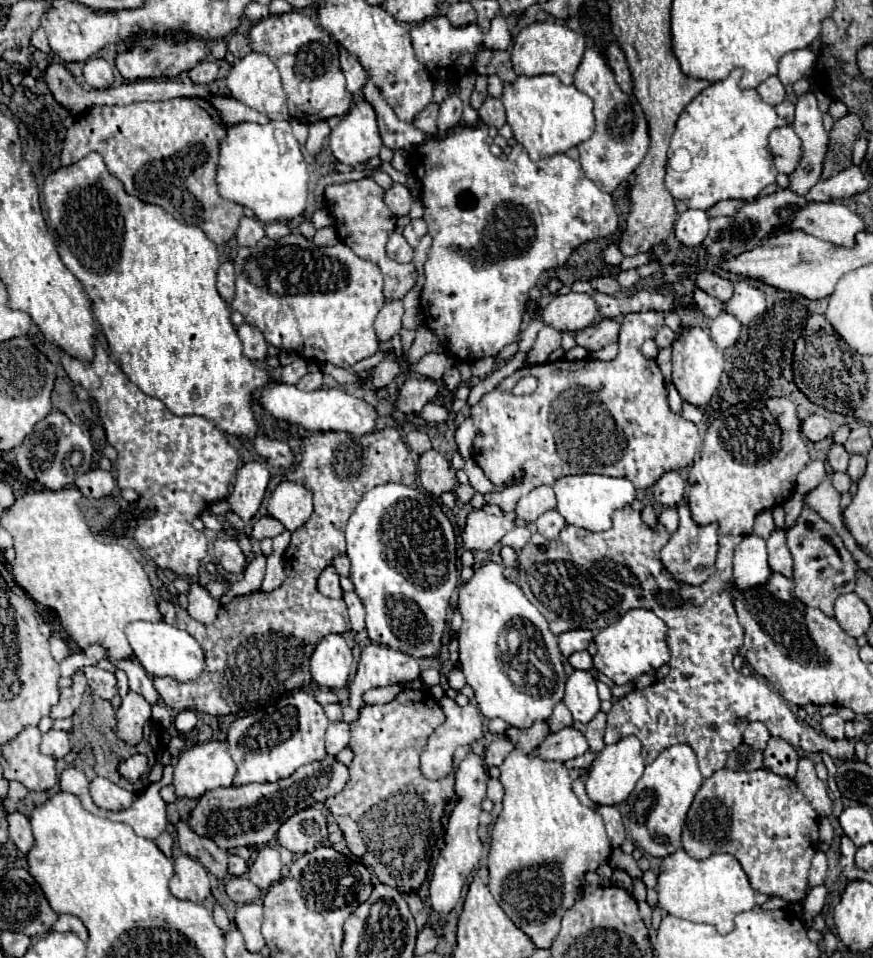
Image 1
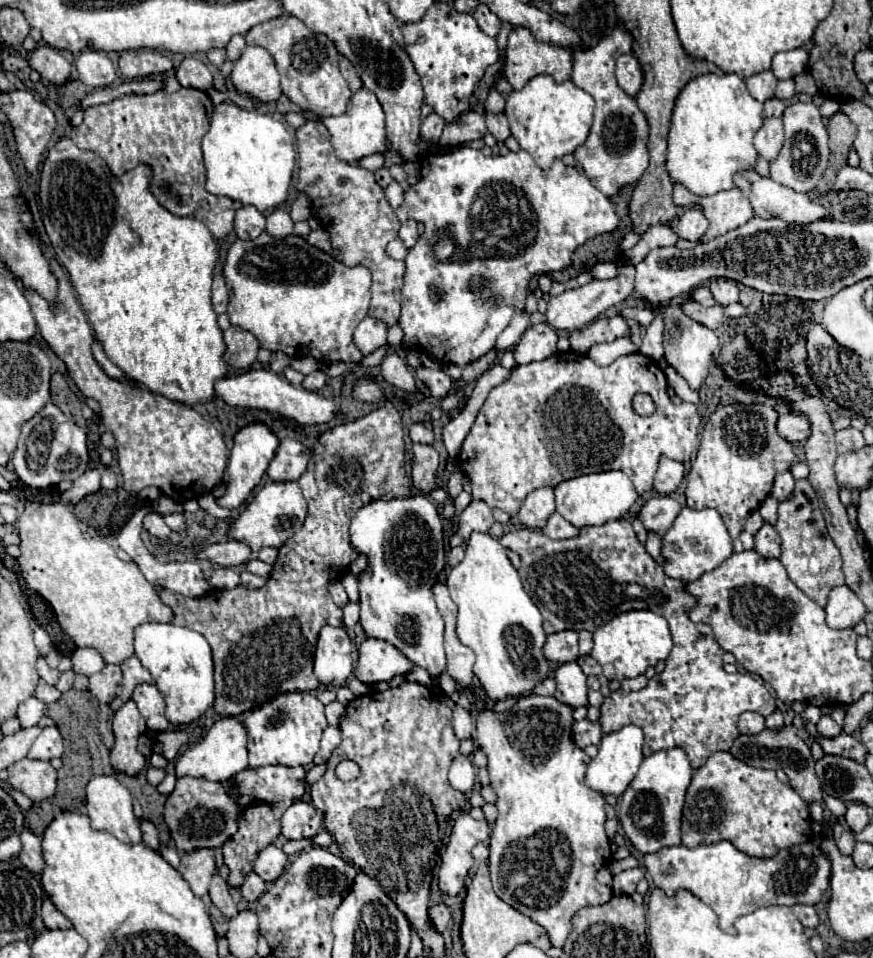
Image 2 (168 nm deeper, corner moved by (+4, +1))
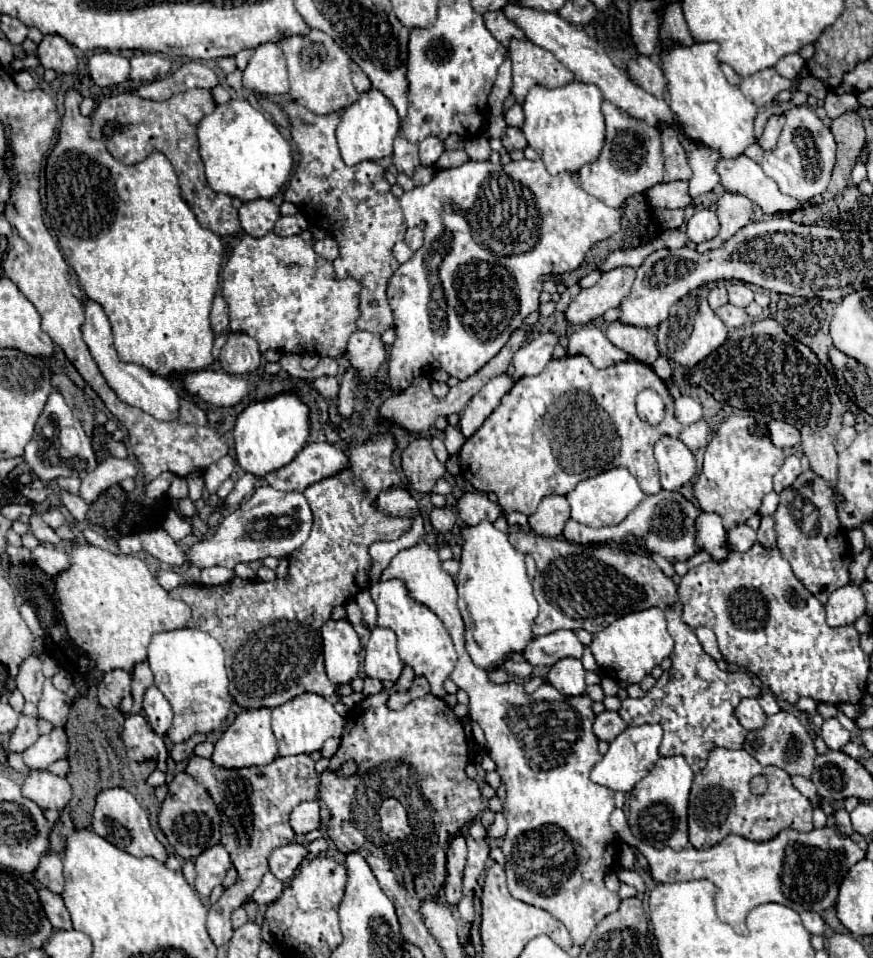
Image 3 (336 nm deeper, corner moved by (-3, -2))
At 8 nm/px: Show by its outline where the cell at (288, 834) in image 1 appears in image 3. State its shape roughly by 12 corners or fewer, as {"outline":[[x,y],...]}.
{"outline":[[301,802],[291,812],[295,834],[319,828],[319,802]]}

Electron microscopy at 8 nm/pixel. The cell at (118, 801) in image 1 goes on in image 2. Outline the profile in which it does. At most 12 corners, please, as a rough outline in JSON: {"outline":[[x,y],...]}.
{"outline":[[92,777],[86,813],[94,829],[142,841],[132,795],[114,777]]}

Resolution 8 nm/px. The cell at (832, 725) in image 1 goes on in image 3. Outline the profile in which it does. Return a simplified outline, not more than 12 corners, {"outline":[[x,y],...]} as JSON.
{"outline":[[837,718],[821,726],[821,738],[831,750],[841,750],[849,742]]}

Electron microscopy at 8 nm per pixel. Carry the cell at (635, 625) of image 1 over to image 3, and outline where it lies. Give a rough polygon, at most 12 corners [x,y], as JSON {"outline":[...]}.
{"outline":[[655,606],[593,634],[597,666],[637,684],[673,652]]}

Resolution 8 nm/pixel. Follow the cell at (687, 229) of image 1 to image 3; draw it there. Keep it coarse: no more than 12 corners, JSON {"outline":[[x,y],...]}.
{"outline":[[703,208],[687,220],[687,238],[695,244],[719,234],[719,218]]}

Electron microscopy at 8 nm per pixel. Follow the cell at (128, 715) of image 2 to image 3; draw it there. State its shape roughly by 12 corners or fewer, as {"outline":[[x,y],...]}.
{"outline":[[141,714],[127,716],[121,738],[133,762],[167,756],[163,738]]}

